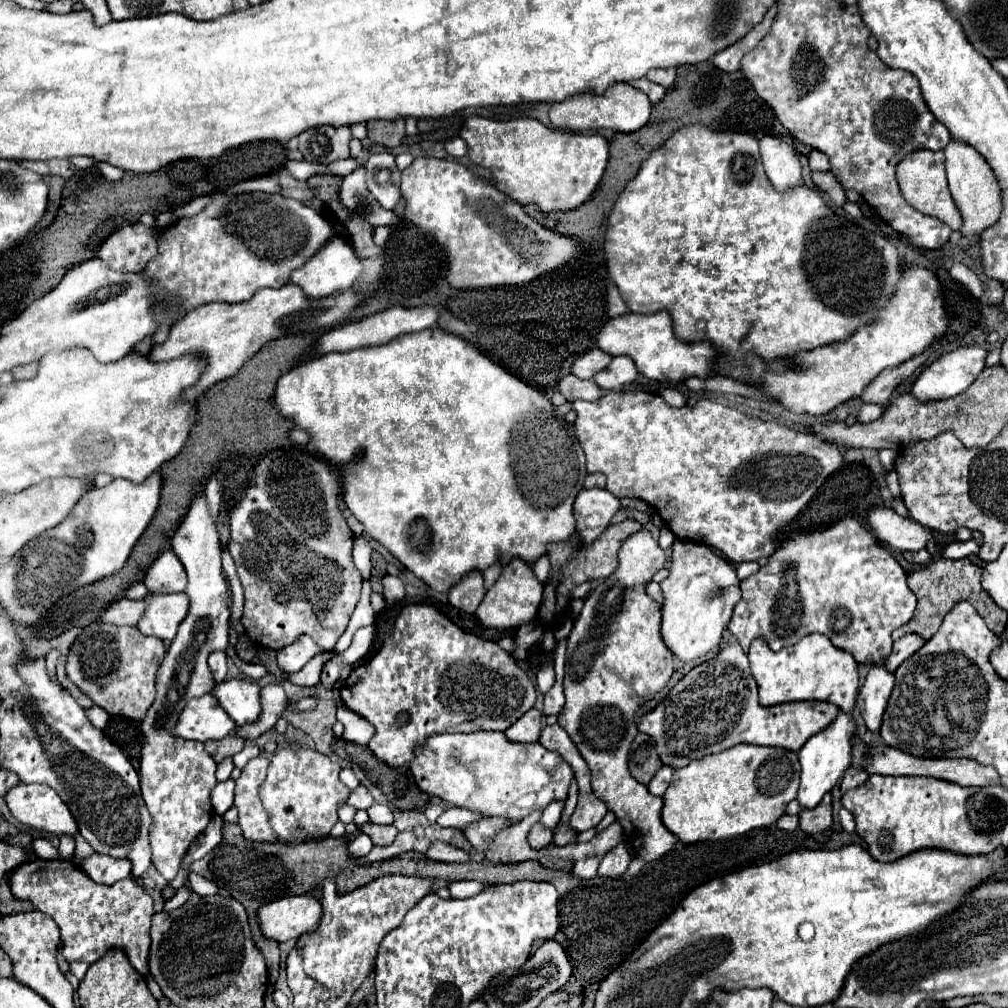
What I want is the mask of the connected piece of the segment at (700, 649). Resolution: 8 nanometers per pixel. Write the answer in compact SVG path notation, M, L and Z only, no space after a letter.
M676 539L672 545L670 575L660 583L660 589L664 597L660 603L660 633L672 655L682 663L712 655L722 641L722 633L726 631L736 603L742 599L736 567L704 543Z

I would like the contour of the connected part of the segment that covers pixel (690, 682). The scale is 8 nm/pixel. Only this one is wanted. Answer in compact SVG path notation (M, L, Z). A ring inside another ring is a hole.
M736 643L720 651L716 657L694 667L688 675L684 675L680 683L668 693L668 697L654 711L644 715L644 719L638 723L638 731L648 733L650 737L656 739L658 755L664 765L678 769L678 767L688 765L694 759L720 753L738 743L770 745L770 747L798 751L808 741L808 737L822 731L834 717L836 717L836 707L824 701L796 701L796 703L782 703L782 705L772 705L772 707L760 705L758 685L752 677L748 657L742 651L742 647Z

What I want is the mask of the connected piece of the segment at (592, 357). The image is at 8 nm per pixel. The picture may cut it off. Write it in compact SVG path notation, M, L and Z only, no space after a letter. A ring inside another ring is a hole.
M592 349L588 351L584 357L580 357L574 365L572 365L572 373L578 377L578 379L592 379L598 371L606 369L610 365L612 357L606 355L604 351L600 349Z

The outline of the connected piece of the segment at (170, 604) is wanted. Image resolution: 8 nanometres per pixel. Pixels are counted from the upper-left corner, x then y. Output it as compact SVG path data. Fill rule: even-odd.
M148 593L144 601L146 611L138 621L138 629L146 635L170 641L176 635L180 621L188 613L186 593Z

